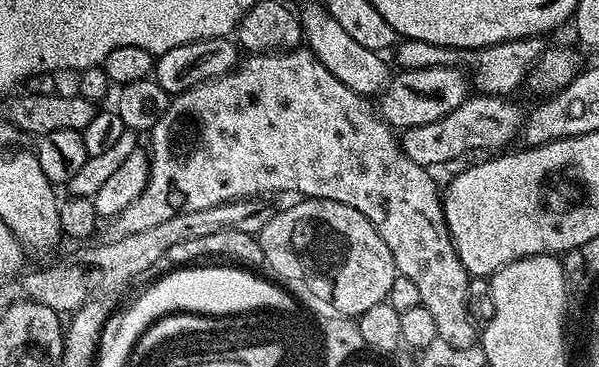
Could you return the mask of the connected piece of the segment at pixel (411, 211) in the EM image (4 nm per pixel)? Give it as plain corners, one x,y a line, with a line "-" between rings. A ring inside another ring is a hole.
308,48
268,54
250,53
248,56
242,57
237,65
227,73
195,84
181,94
172,95
167,112
163,112
159,124
155,124
155,128
148,131
147,138
149,138
149,146
147,146
149,179
142,194
132,200
131,204
127,208
123,208
121,213
116,216
115,224
117,224
116,233
118,235
144,232
146,228
152,228
166,222
166,220
171,220
171,216
175,216
179,212
199,212
199,208
211,208
215,204
235,202
238,198
269,196
265,194
297,194
293,196
335,200
339,204
347,204
351,208
363,212
363,216
367,216
367,220
371,220
371,224
377,229
379,236
383,236
383,244
387,244
387,248
391,248
391,256
397,265
398,275
407,277
419,288
420,305
425,306
427,312
431,312
431,316
435,320
438,339
442,343
445,341
453,350
469,350
472,346
474,349
479,338
479,326
470,317
469,309
465,304
471,275
463,268
457,255
457,249
453,246
449,235
449,229
445,223
442,191
439,186
437,190
436,184
433,183
433,178
429,175
432,173
426,167
415,164
415,160
411,160
411,156
407,156
407,152
403,152
394,127
387,125
381,119
374,103
368,97
351,92
351,88
347,88
347,84
337,80

